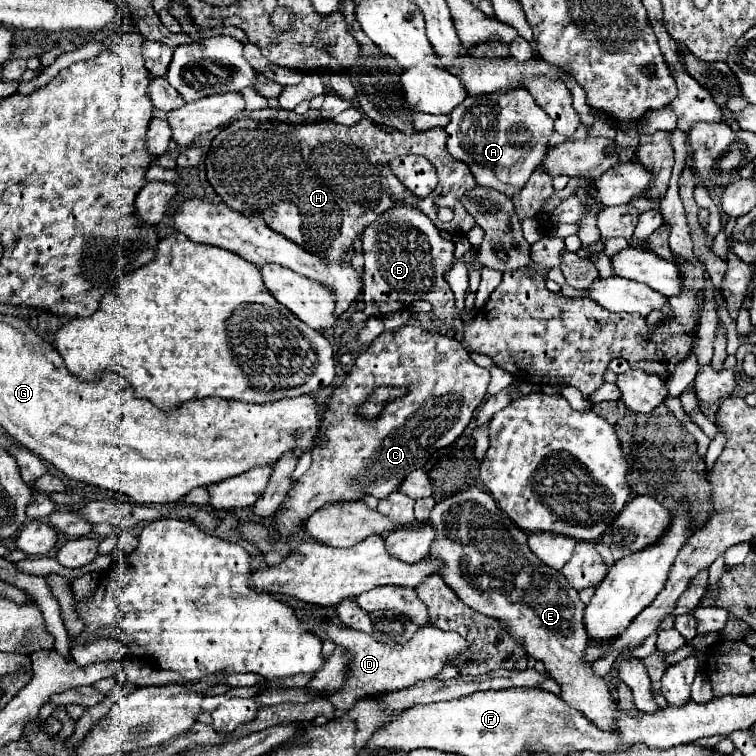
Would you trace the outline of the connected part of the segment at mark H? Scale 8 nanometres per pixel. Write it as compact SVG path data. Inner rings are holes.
M244 117L224 127L214 137L206 157L206 173L210 185L228 207L246 217L262 217L270 229L320 257L346 257L348 247L354 243L356 235L364 231L364 225L400 199L408 199L412 205L420 207L438 229L452 233L462 231L462 235L466 235L470 227L474 227L474 219L460 201L466 189L472 189L474 177L466 163L454 161L448 155L442 127L404 135L400 131L388 133L368 119L346 127L330 119L280 123ZM408 153L424 155L438 171L440 183L426 199L408 195L388 169L392 157ZM438 207L450 207L454 219L444 225L436 217Z

